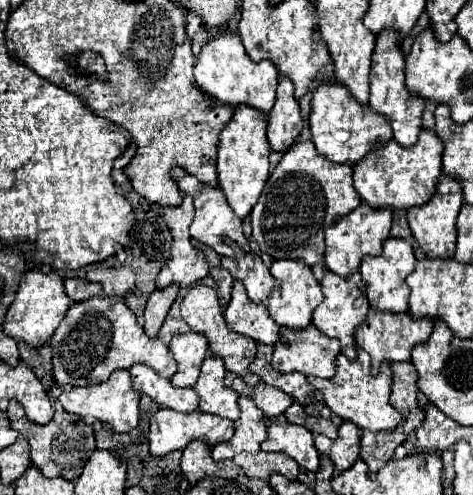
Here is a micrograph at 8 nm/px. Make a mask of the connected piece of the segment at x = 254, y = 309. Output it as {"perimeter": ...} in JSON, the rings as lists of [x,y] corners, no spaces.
{"perimeter":[[[234,281],[232,301],[228,303],[228,307],[224,311],[224,317],[226,317],[230,331],[250,337],[256,343],[274,347],[274,343],[278,343],[278,339],[282,339],[280,327],[270,319],[268,309],[264,305],[252,303],[240,281]]]}

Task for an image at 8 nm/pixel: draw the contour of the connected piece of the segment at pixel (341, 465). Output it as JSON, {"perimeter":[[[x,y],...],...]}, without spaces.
{"perimeter":[[[344,421],[338,429],[338,439],[332,441],[324,435],[314,437],[314,445],[320,453],[328,455],[334,463],[334,469],[338,473],[350,469],[354,461],[358,459],[358,447],[360,447],[360,429],[354,423]]]}

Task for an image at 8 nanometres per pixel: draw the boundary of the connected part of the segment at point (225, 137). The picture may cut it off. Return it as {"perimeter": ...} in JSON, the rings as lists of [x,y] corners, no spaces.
{"perimeter":[[[236,107],[232,119],[220,133],[216,171],[218,171],[220,189],[224,191],[228,205],[240,219],[244,219],[252,211],[264,189],[264,183],[268,179],[268,155],[270,155],[270,145],[266,139],[264,115],[260,115],[260,111],[254,111],[252,107]]]}

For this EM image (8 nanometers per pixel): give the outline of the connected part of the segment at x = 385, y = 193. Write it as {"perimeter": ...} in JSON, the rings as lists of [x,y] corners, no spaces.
{"perimeter":[[[422,129],[420,139],[410,149],[400,147],[398,143],[390,141],[384,147],[374,149],[372,155],[362,159],[358,167],[354,167],[354,189],[358,191],[360,199],[370,205],[372,209],[412,209],[426,205],[442,175],[442,141],[436,137],[434,131]]]}

